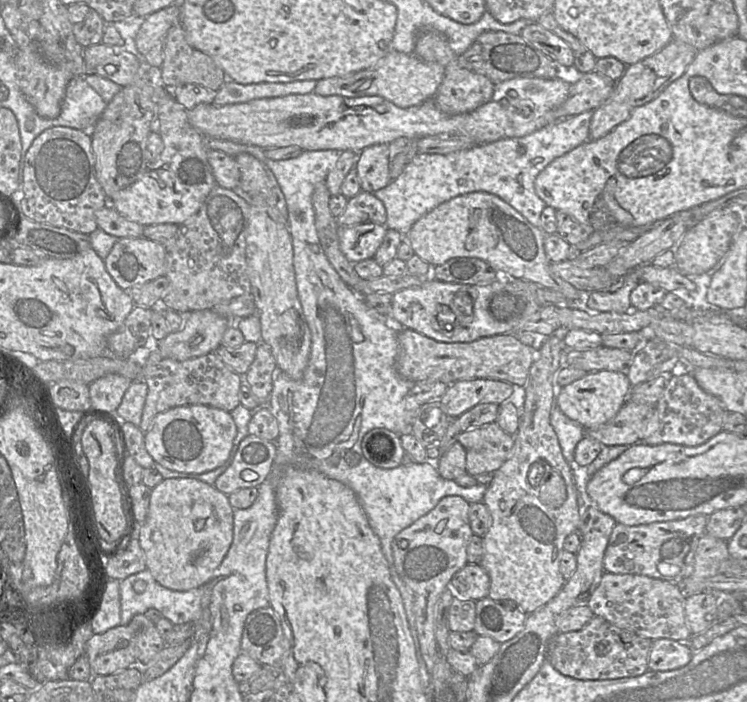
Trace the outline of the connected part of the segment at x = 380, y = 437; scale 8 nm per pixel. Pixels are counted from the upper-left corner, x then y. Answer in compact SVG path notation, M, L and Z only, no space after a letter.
M386 428L368 431L362 439L361 447L364 457L370 463L384 469L398 467L407 455L400 435Z

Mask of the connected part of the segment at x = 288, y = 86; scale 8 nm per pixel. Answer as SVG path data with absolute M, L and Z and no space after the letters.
M226 80L216 92L213 105L224 106L245 103L254 99L274 98L289 94L308 94L314 91L316 84L316 80L254 84L239 84L233 80Z

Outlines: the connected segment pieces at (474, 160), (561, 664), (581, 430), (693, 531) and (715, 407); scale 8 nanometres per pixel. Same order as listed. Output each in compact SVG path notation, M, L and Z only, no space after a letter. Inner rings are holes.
M593 111L582 112L573 117L564 118L549 124L523 137L504 138L449 154L418 153L407 164L397 179L391 180L387 186L374 192L374 195L385 206L387 214L386 227L396 230L405 236L417 220L440 204L459 195L482 191L498 196L521 213L532 225L541 228L540 215L547 205L536 194L534 180L554 159L566 154L589 139L592 115ZM519 146L525 148L523 155L520 155L517 151Z
M594 616L581 630L556 634L548 644L547 660L561 674L579 680L636 677L648 669L653 640L613 626Z
M556 401L551 408L550 423L557 435L565 459L568 463L574 464L576 446L586 435L586 429L580 423L568 418Z
M695 515L636 526L616 523L604 554L605 572L644 575L673 583L681 581L690 575L697 544L706 533L708 517Z
M689 370L677 371L670 376L656 408L658 428L642 441L648 445L673 443L699 446L723 430L724 416L728 412L719 398L705 392L698 385Z

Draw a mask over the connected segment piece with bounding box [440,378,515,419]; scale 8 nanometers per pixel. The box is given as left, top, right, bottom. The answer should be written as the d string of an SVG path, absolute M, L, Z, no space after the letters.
M481 378L460 380L448 386L440 401L450 418L457 419L477 404L500 405L514 390L512 384L501 380Z

